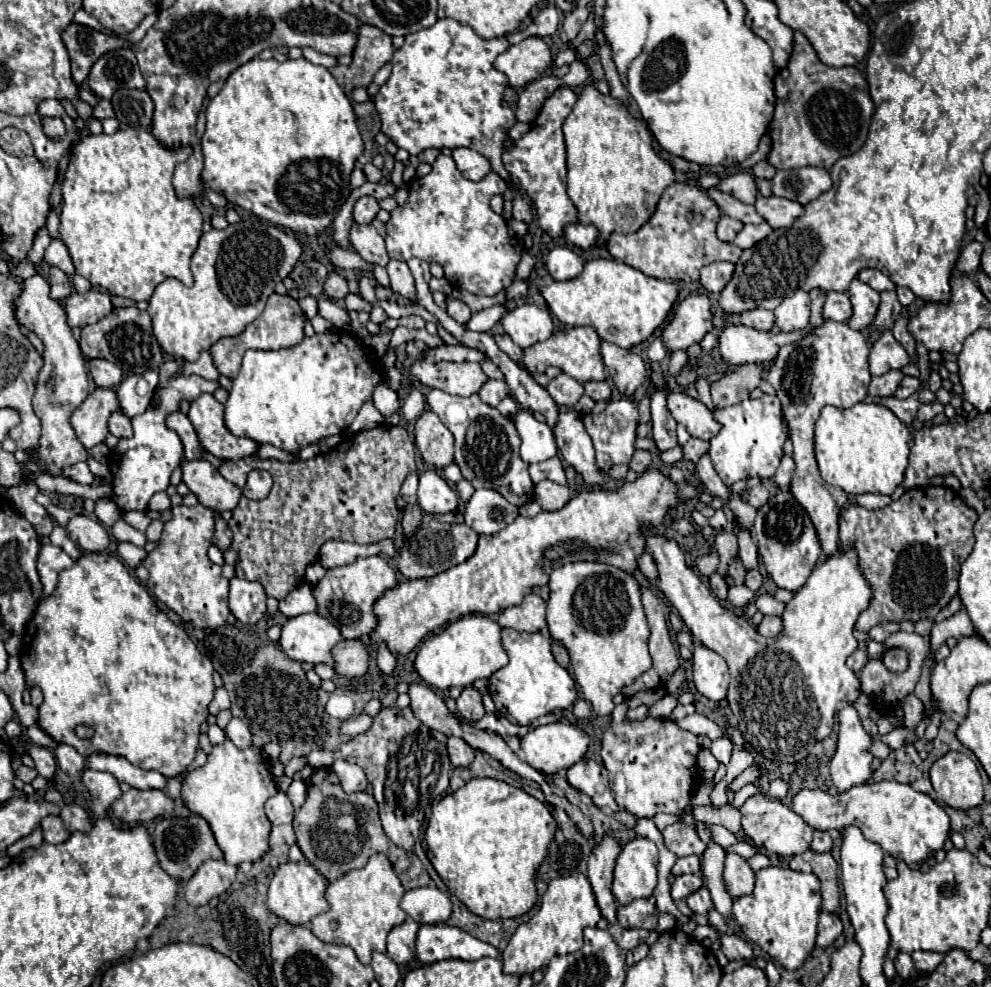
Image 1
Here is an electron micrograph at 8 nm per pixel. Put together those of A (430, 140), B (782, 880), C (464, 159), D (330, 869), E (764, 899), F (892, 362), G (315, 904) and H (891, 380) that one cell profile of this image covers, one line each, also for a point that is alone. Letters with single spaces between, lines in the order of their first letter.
A
B E
C
D
F
G
H

